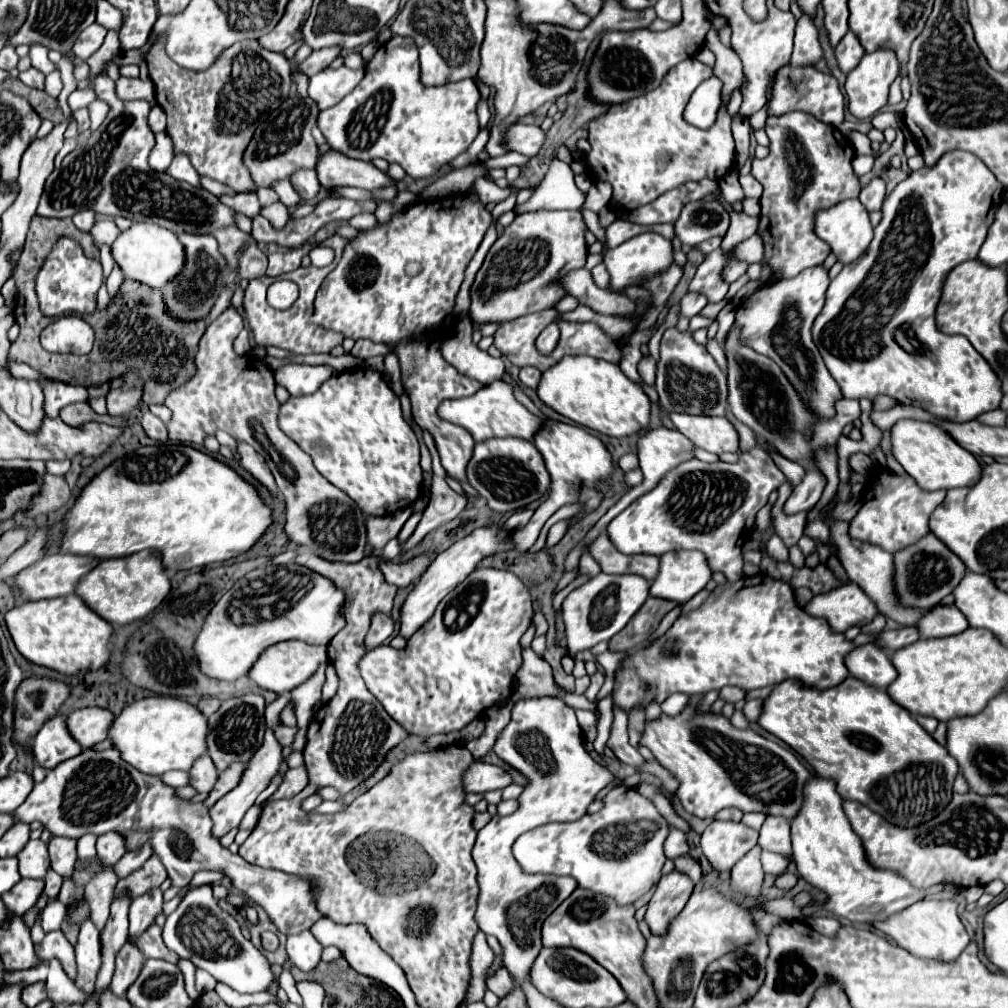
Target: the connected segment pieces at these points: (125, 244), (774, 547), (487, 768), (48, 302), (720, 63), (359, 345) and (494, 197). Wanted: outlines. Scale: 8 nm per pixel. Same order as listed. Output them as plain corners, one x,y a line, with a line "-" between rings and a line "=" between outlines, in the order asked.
133,224
129,230
121,232
121,236
113,242
113,258
121,266
125,278
135,278
151,288
163,288
173,282
185,266
185,246
179,238
157,224
=
773,534
773,536
771,536
771,540
767,542
765,552
767,552
767,556
769,556
773,562
779,562
779,564
789,560
789,552
787,552
785,544
781,542
781,538
779,538
777,534
=
473,762
471,770
467,772
467,792
489,792
489,790
499,790
505,788
513,782
511,774
495,764
487,762
=
61,238
51,254
45,258
43,268
37,276
37,296
43,314
47,316
59,316
59,314
89,314
97,306
97,290
103,284
103,272
101,264
97,260
91,260
83,254
79,244
69,238
=
713,28
707,34
705,46
709,46
717,56
717,62
715,62
713,70
715,70
715,76
719,80
723,80
723,102
729,102
729,96
735,90
735,86
741,86
743,64
739,62
739,56
735,52
731,52
731,48
727,48
719,42
=
357,340
351,354
361,358
361,360
367,360
367,358
373,358
373,356
387,356
389,350
391,348
387,344
375,344
371,340
=
477,178
471,184
471,192
477,194
479,202
483,202
483,204
497,204
497,202
503,202
505,198
509,198
511,194
517,194
519,188
507,186
501,190
491,178

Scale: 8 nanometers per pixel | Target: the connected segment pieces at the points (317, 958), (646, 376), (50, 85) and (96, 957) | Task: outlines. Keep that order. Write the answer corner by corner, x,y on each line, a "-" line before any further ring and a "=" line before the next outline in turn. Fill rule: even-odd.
309,930
295,936
287,936
287,954
299,970
313,970
321,962
321,950
323,946
=
651,354
641,358
641,362
639,362
639,376
643,378
643,382
647,386
655,384
655,360
653,360
=
55,70
55,72
51,72
51,74
47,76
47,80
45,80
45,92
51,94
51,96
59,96
61,88
63,88
63,84
61,84
59,72
=
85,920
79,930
79,938
75,944
75,959
77,966
77,978
75,986
83,992
91,994
95,988
97,970
101,966
101,942
99,942
99,930
93,926
91,920

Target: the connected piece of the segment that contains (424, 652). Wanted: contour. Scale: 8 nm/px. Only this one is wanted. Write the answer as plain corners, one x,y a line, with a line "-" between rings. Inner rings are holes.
475,568
465,578
465,582
461,582
439,602
431,620
423,624
415,632
415,636
409,638
407,648
397,650
391,646
379,646
361,658
359,670
369,692
409,734
447,734
453,730
461,730
471,720
483,716
483,710
511,696
515,672
523,664
519,640
527,632
531,622
533,606
529,590
513,572

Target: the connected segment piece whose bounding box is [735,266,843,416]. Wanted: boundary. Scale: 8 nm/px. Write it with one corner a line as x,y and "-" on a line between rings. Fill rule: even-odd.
815,266
811,270
803,270
803,274
797,274
795,278
781,278
775,284
759,288
737,308
735,316
735,324
743,326
743,340
751,344
753,350
759,350
759,354
771,356
787,374
791,384
795,384
799,396
823,416
835,414
833,404
843,398
811,340
811,326
825,304
827,286
827,270
823,266

